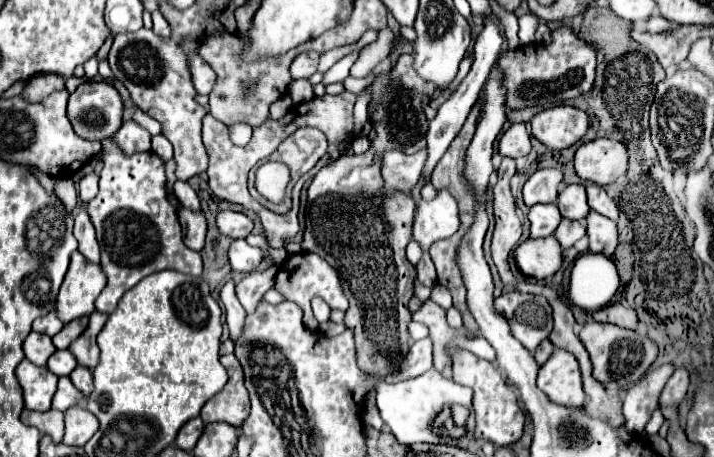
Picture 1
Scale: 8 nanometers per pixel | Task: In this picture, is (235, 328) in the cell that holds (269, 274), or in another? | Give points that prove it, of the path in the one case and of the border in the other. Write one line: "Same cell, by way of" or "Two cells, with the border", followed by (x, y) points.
Two cells, with the border (236, 281), (234, 290), (237, 299), (239, 300), (239, 303), (241, 303), (241, 305), (243, 306), (243, 309), (245, 309), (246, 314)

